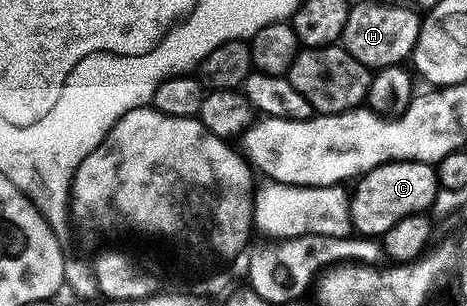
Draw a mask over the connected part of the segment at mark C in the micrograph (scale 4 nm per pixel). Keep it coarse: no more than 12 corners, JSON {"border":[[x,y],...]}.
{"border":[[386,162],[349,194],[351,224],[382,236],[430,211],[440,188],[429,162]]}

